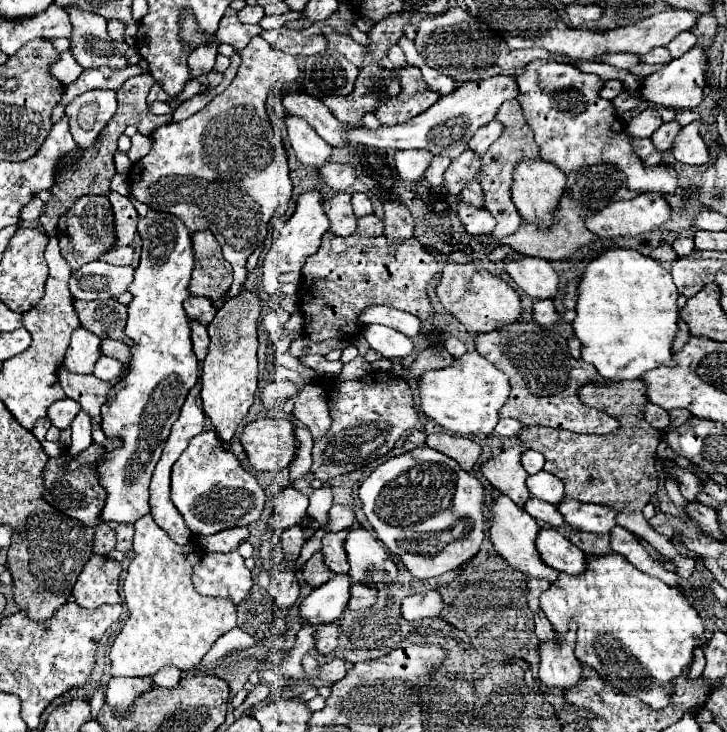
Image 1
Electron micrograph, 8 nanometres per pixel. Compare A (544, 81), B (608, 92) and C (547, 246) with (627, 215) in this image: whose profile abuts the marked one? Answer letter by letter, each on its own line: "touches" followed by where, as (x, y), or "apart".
A: touches (651, 191)
B: apart
C: touches (601, 209)

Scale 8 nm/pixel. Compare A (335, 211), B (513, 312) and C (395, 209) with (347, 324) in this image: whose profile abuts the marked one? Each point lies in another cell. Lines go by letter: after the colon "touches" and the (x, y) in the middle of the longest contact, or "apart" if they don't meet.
A: touches (345, 235)
B: touches (440, 276)
C: touches (390, 237)

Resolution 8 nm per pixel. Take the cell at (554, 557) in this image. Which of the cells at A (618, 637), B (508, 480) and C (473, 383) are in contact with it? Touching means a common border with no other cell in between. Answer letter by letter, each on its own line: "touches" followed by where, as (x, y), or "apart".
A: touches (577, 575)
B: apart
C: apart

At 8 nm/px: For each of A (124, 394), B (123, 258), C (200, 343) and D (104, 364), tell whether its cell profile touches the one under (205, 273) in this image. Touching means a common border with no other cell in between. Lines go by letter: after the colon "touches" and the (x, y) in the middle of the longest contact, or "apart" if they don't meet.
A: touches (193, 264)
B: apart
C: apart
D: apart

